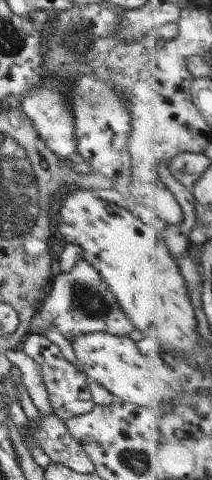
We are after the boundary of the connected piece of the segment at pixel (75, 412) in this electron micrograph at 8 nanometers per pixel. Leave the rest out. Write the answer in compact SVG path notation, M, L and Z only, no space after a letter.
M28 334L23 340L23 351L39 368L39 374L47 392L49 405L53 409L53 415L68 419L73 416L85 415L85 412L90 412L96 405L90 397L88 390L87 376L82 371L79 371L68 360L63 358L59 348L52 344L43 335Z

